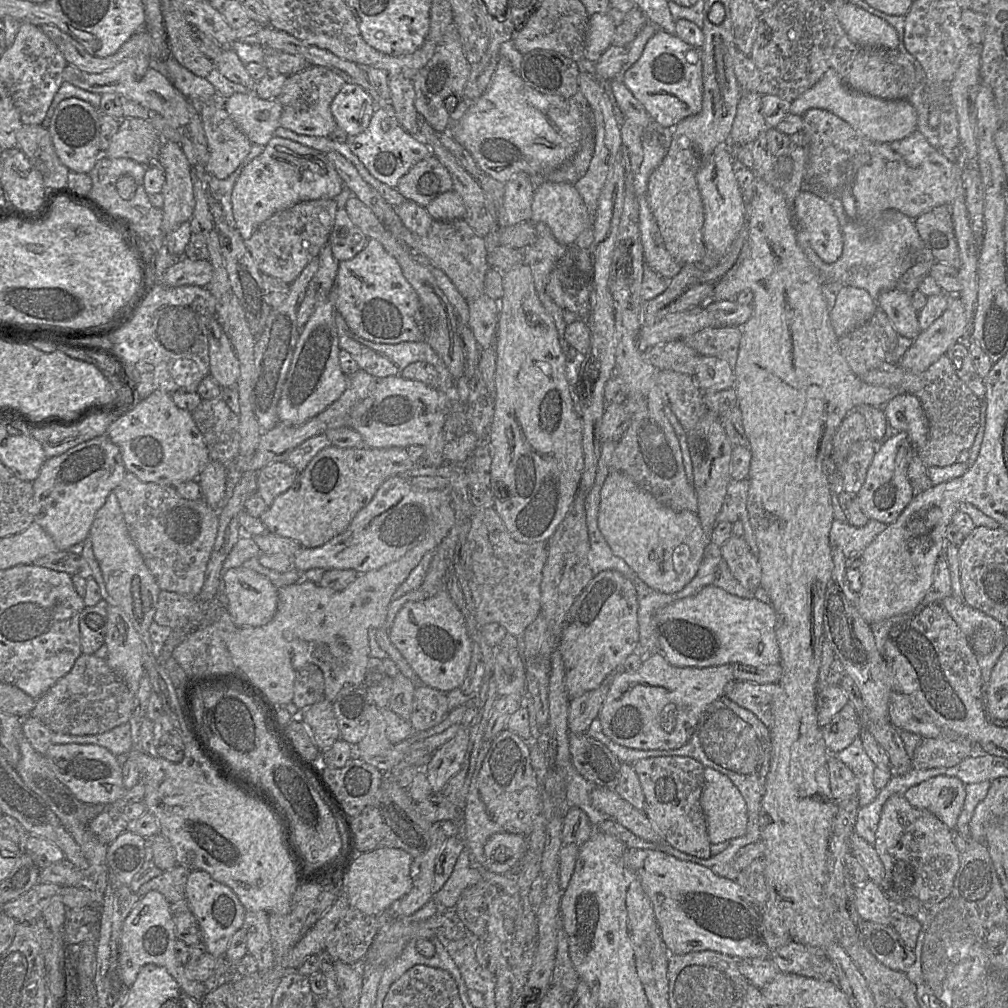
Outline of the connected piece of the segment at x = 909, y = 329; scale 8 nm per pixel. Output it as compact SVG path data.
M898 288L883 292L876 299L876 304L886 313L898 335L913 340L921 332L918 312L912 307L909 295L905 292Z

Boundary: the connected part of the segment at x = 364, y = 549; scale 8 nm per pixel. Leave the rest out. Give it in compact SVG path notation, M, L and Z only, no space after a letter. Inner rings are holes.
M392 476L379 486L371 501L353 517L349 526L341 534L320 547L300 547L292 557L292 567L301 573L315 568L323 570L350 569L358 575L379 569L398 560L416 546L431 528L436 516L436 509L445 504L450 504L448 492L417 488L400 476Z

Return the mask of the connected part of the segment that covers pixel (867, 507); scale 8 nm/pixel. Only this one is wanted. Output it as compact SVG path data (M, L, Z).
M899 431L883 441L867 469L865 480L856 494L860 509L868 517L889 525L895 522L914 497L907 467L915 448L906 432Z

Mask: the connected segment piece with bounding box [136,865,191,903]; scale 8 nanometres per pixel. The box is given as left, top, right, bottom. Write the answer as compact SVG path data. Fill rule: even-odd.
M176 865L171 870L163 871L162 874L150 879L140 886L136 892L143 896L149 891L160 892L169 903L182 900L185 897L187 878L191 870L182 865Z

